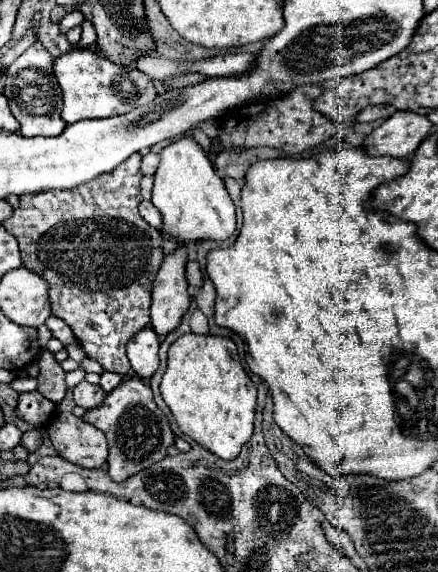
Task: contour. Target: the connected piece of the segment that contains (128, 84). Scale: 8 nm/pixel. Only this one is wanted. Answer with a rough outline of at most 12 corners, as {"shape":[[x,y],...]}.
{"shape":[[92,49],[54,59],[62,119],[102,119],[156,97],[148,75]]}

